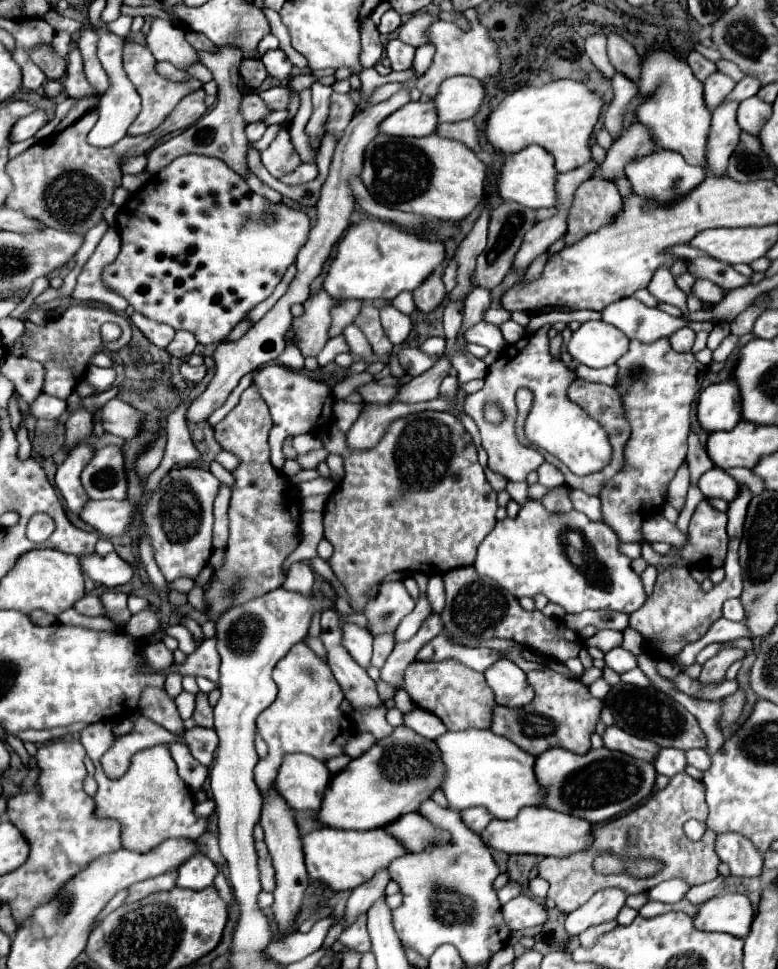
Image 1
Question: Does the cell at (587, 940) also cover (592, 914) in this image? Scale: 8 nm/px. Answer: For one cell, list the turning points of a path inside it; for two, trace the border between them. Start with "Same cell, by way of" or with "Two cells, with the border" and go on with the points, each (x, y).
Two cells, with the border (579, 936), (582, 933), (585, 933), (591, 926), (598, 926), (604, 924), (605, 922), (610, 922), (611, 920), (617, 919)

